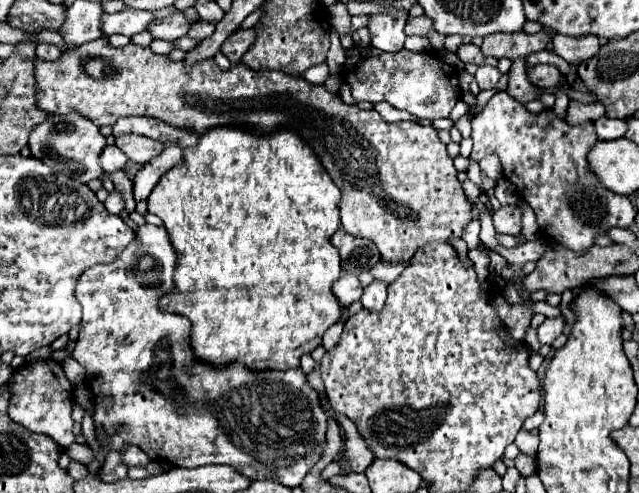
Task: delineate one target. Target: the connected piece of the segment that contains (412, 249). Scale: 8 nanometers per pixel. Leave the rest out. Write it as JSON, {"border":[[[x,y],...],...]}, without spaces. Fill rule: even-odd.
{"border":[[[106,37],[68,49],[56,61],[36,57],[34,75],[36,101],[42,111],[76,111],[98,127],[114,125],[122,115],[148,115],[198,133],[218,125],[254,125],[260,133],[268,133],[284,125],[296,131],[318,153],[318,159],[342,191],[342,229],[354,237],[370,239],[384,261],[402,261],[402,265],[410,265],[414,253],[422,249],[422,245],[430,241],[450,243],[452,239],[460,239],[466,225],[472,221],[472,205],[456,179],[452,159],[448,157],[446,145],[438,139],[434,127],[424,127],[414,121],[386,123],[374,109],[360,109],[356,105],[342,103],[342,99],[326,91],[324,85],[312,85],[298,75],[286,75],[282,71],[252,71],[242,63],[222,71],[212,59],[202,61],[192,69],[184,67],[182,61],[170,61],[166,55],[154,55],[148,47],[142,49],[128,43],[126,47],[116,49]]]}

